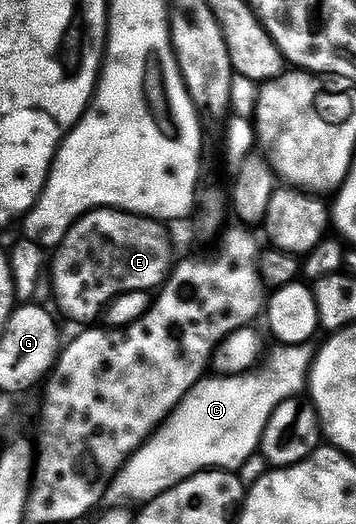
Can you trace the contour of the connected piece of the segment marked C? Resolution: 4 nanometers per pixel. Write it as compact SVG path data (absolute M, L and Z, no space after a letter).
M288 344L276 347L267 369L260 376L217 376L208 375L199 380L185 394L185 398L171 411L170 416L151 433L151 437L139 447L131 459L116 474L113 488L123 496L132 496L138 502L155 500L161 494L173 490L181 482L208 470L239 470L239 467L260 451L263 431L269 418L281 406L281 402L304 395L309 384L311 366L315 362L316 349L311 344Z

